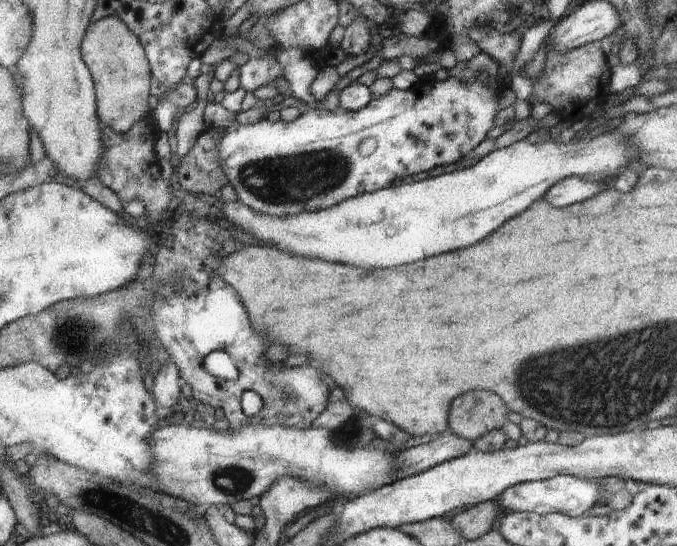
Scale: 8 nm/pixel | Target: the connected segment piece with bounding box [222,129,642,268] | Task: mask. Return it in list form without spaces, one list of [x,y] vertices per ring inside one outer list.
[[[600,129],[592,138],[569,144],[556,144],[551,140],[530,144],[519,140],[486,154],[469,168],[412,184],[391,185],[382,191],[354,196],[334,207],[302,212],[290,218],[254,212],[238,200],[222,204],[222,214],[227,224],[234,224],[239,231],[252,234],[256,240],[284,252],[362,268],[396,268],[456,248],[468,248],[484,240],[506,220],[527,211],[554,184],[566,178],[606,183],[625,167],[641,170],[641,158],[642,152],[630,146],[624,134]]]

